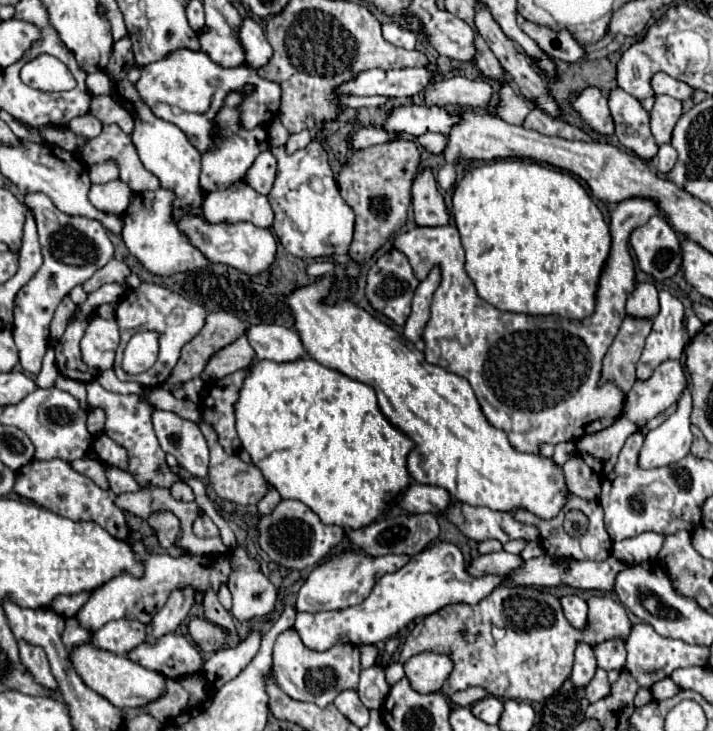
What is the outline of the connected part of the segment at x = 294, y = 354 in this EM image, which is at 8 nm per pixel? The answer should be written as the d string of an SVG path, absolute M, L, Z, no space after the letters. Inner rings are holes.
M249 324L245 332L257 358L275 362L293 362L307 356L295 330L275 324Z

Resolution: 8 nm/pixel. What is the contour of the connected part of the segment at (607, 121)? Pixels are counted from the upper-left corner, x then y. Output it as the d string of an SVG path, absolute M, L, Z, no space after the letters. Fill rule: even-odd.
M595 86L583 88L573 100L573 108L581 116L581 120L589 124L597 134L603 134L603 136L613 134L613 118L609 116L607 98L601 94L599 88Z

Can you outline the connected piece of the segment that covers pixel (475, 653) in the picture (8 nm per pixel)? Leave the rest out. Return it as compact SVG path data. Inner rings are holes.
M501 584L487 598L473 606L459 602L427 616L407 636L399 660L407 662L413 654L423 650L445 652L455 664L455 670L441 688L445 696L467 690L469 686L481 686L497 698L537 702L559 690L565 678L571 674L573 652L579 640L595 646L611 638L627 638L629 632L629 616L625 608L611 596L591 598L589 626L585 632L581 632L563 616L559 598L531 586ZM493 626L505 630L501 640L491 636Z

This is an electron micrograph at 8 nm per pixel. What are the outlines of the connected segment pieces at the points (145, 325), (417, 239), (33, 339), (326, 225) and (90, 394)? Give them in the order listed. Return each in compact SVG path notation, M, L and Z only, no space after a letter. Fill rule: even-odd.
M143 282L137 290L127 290L119 298L119 308L115 314L115 320L117 320L119 330L121 330L121 344L117 348L117 356L115 356L115 364L113 364L117 378L123 382L141 382L141 384L145 384L145 388L159 388L159 384L163 384L167 380L173 366L177 364L181 348L189 340L193 340L195 334L203 328L205 316L207 316L207 312L203 306L193 304L191 300L187 300L187 298L183 298L183 296L163 288L163 286L157 286L157 284ZM143 330L159 332L159 356L157 356L157 362L149 370L137 374L137 376L131 376L131 374L123 372L121 356L123 356L123 350L125 350L125 344L129 342L129 338L137 332L143 332Z
M629 198L629 200L623 200L617 204L617 208L613 210L611 214L611 222L609 222L609 230L611 230L611 252L609 252L609 258L603 266L603 272L601 272L601 278L599 278L599 284L597 284L597 296L595 296L595 312L583 320L569 320L569 318L561 318L561 316L555 316L555 314L549 314L549 316L529 316L529 314L513 314L513 312L501 312L497 310L495 306L487 304L483 298L479 298L477 290L475 290L475 284L473 280L467 276L463 264L465 264L465 252L463 252L463 246L461 246L461 240L459 240L459 232L453 224L447 224L447 226L437 226L437 228L423 228L423 226L417 226L409 232L403 232L403 234L397 234L395 236L395 242L393 246L397 250L401 250L407 258L409 258L409 264L417 276L417 280L425 280L427 274L431 272L431 268L439 268L441 270L441 282L437 286L437 290L433 292L433 302L431 302L431 318L425 326L425 332L423 332L423 340L425 340L425 358L429 364L437 364L437 366L443 366L463 378L469 380L477 400L479 400L479 406L485 414L485 418L489 420L489 424L493 424L495 428L503 430L511 442L511 446L519 452L527 452L527 454L541 454L539 448L541 444L559 444L559 442L567 442L567 440L577 440L581 436L587 436L587 434L593 434L593 432L599 432L607 426L611 426L623 412L623 400L625 400L625 394L611 382L607 384L601 384L599 382L599 374L601 374L601 360L603 360L603 354L607 352L607 348L611 346L615 334L619 332L619 326L625 318L625 300L627 296L633 292L635 288L635 268L633 268L633 260L631 260L631 254L629 254L629 236L635 228L643 226L651 216L659 214L659 208L653 200L647 200L647 198Z
M27 194L25 206L35 214L43 264L35 276L19 290L15 298L13 338L19 350L19 364L31 374L39 374L41 360L49 342L49 322L57 304L79 284L89 280L99 268L113 258L113 244L99 220L85 216L69 216L57 210L45 194Z
M313 140L293 154L287 154L285 146L273 146L271 154L277 158L277 176L267 200L275 212L275 234L285 250L299 258L329 258L335 254L347 254L353 238L355 214L337 190L323 144Z
M89 382L87 384L87 404L89 408L103 408L107 414L107 422L105 422L105 434L109 438L113 438L115 442L119 442L127 454L129 454L129 472L135 476L135 480L147 488L147 486L161 486L161 488L169 488L171 484L175 484L179 480L177 474L173 474L167 468L165 462L165 452L161 450L153 426L151 426L151 404L147 400L141 398L141 394L113 394L107 392L105 388L101 388L101 384Z

